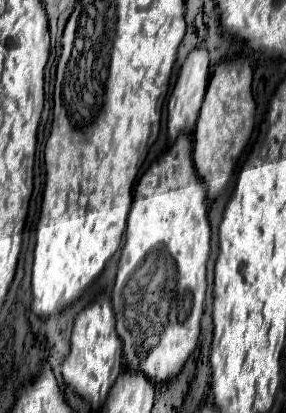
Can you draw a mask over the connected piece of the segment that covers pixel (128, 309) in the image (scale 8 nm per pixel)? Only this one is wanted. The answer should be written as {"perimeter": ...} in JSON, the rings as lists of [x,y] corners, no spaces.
{"perimeter":[[[182,133],[176,143],[140,177],[134,189],[132,209],[126,223],[126,243],[118,261],[116,285],[112,289],[112,307],[116,313],[116,331],[124,345],[124,359],[132,371],[140,371],[154,381],[168,381],[180,373],[186,359],[196,349],[200,337],[200,319],[206,297],[206,263],[210,257],[210,225],[202,181],[192,163],[192,141]]]}

